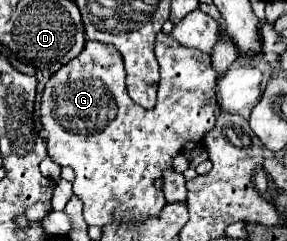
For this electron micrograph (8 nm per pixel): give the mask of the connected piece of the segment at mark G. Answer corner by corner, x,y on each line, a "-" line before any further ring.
160,31
156,35
156,59
160,65
160,81
154,109
142,109
130,99
120,51
100,41
86,41
82,53
62,65
46,83
40,117
48,155
54,163
74,169
74,195
84,203
84,221
88,225
106,225
112,219
140,221
148,215
158,215
166,199
162,191
152,185
154,179
158,179
166,167
172,167
172,157
180,153
186,141
202,141
202,135
216,123
218,75
210,67
210,55
184,47
172,39
172,35

